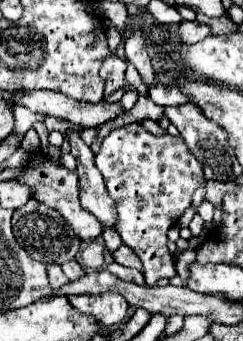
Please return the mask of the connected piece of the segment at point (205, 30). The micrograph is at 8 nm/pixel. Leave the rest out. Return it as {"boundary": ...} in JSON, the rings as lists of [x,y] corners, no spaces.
{"boundary":[[[183,20],[181,24],[179,24],[179,28],[177,28],[177,36],[179,36],[179,40],[183,42],[183,44],[195,44],[195,42],[199,42],[199,40],[203,40],[205,36],[209,36],[211,34],[211,30],[209,30],[209,26],[205,26],[205,24],[199,24],[199,22],[187,22],[187,20]]]}

